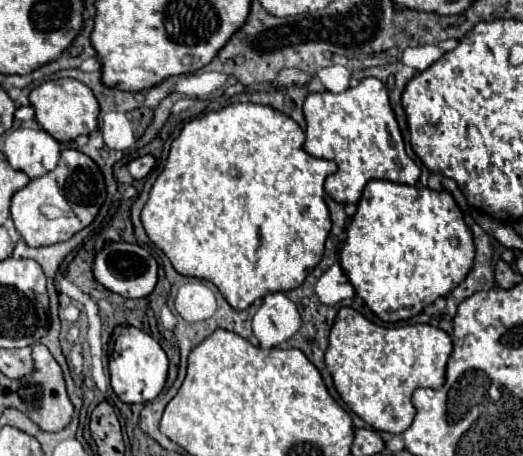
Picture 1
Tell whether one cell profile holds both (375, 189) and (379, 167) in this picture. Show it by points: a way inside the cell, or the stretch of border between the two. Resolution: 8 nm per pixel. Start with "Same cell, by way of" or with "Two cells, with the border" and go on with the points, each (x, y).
Two cells, with the border (357, 204), (362, 197), (366, 184), (370, 180), (382, 179), (408, 186), (419, 185)

